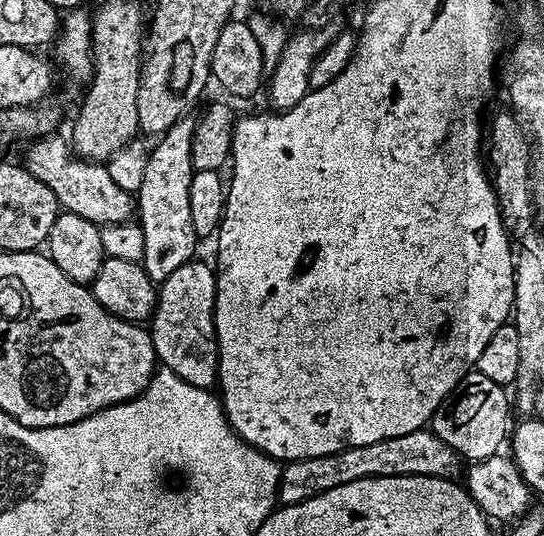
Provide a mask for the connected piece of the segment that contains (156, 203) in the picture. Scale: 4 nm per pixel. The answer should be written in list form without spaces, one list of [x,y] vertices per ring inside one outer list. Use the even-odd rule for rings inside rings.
[[[185,116],[177,120],[165,134],[159,135],[157,142],[160,143],[151,147],[146,160],[142,188],[134,195],[144,241],[142,265],[149,280],[157,284],[164,282],[198,254],[198,239],[194,223],[190,221],[190,180],[194,173],[190,144],[195,127],[195,121]]]

